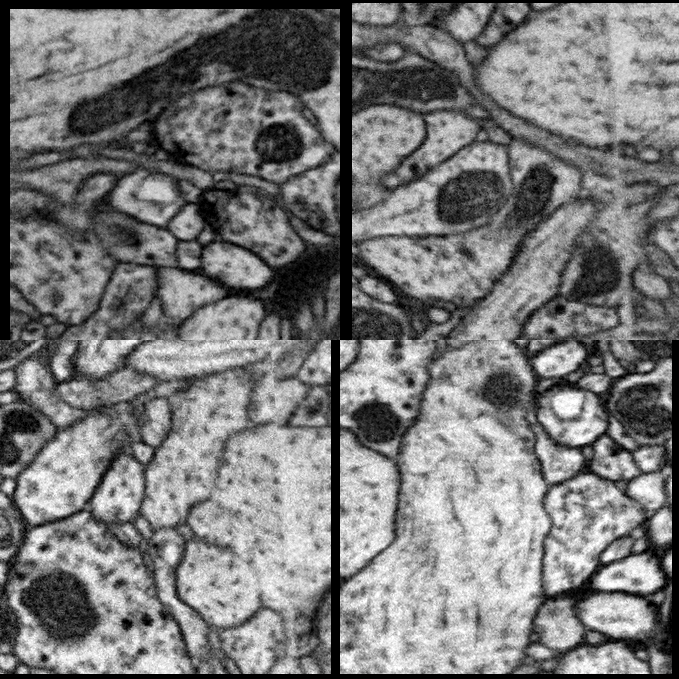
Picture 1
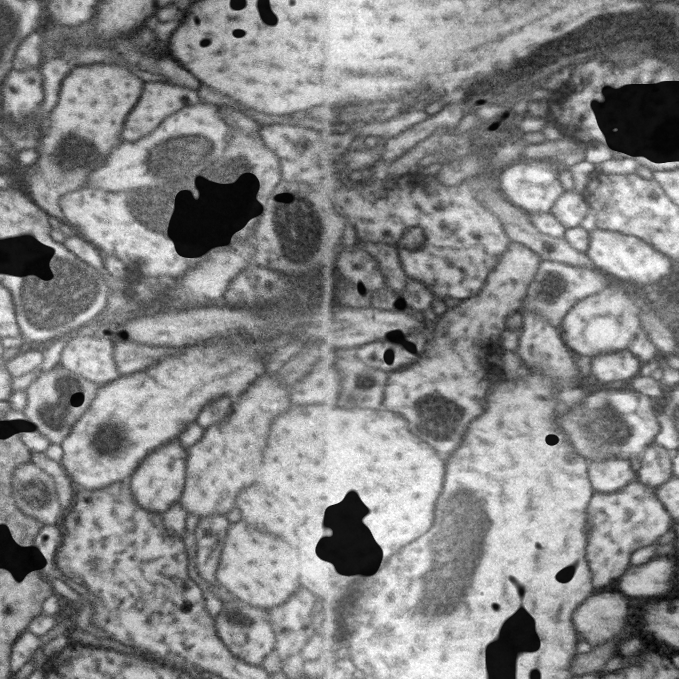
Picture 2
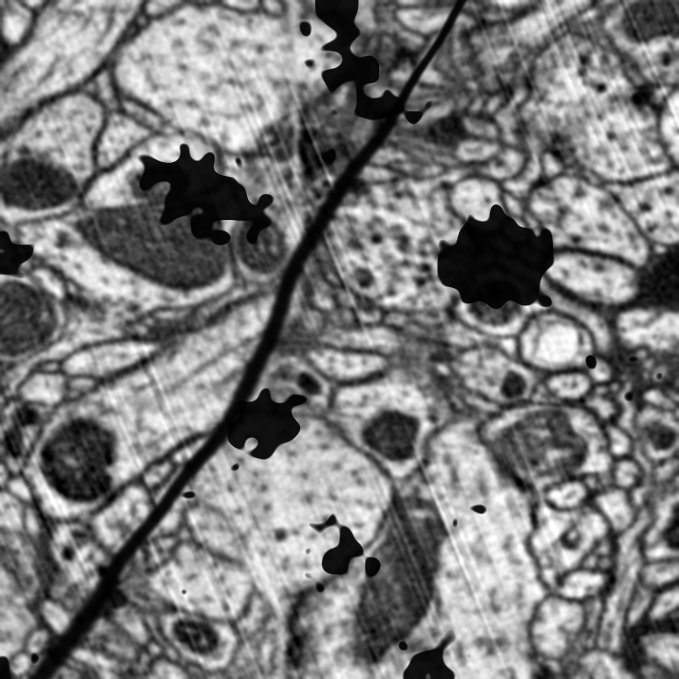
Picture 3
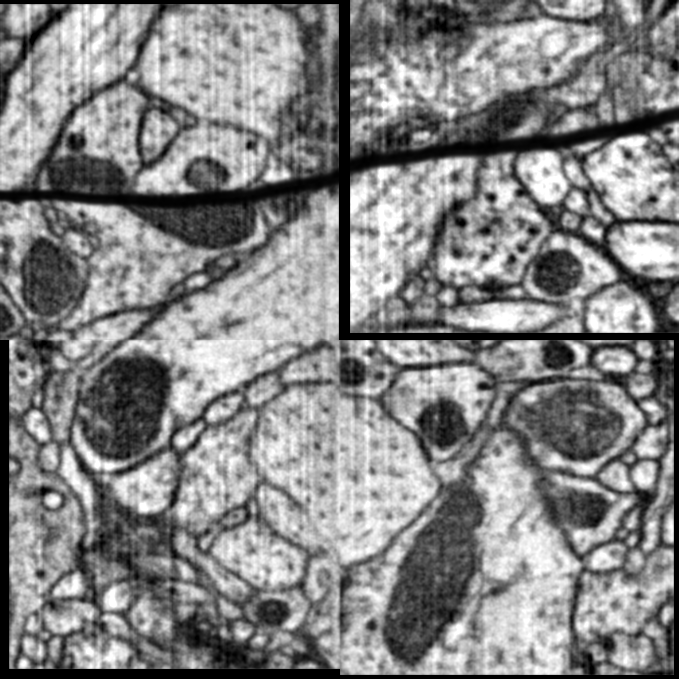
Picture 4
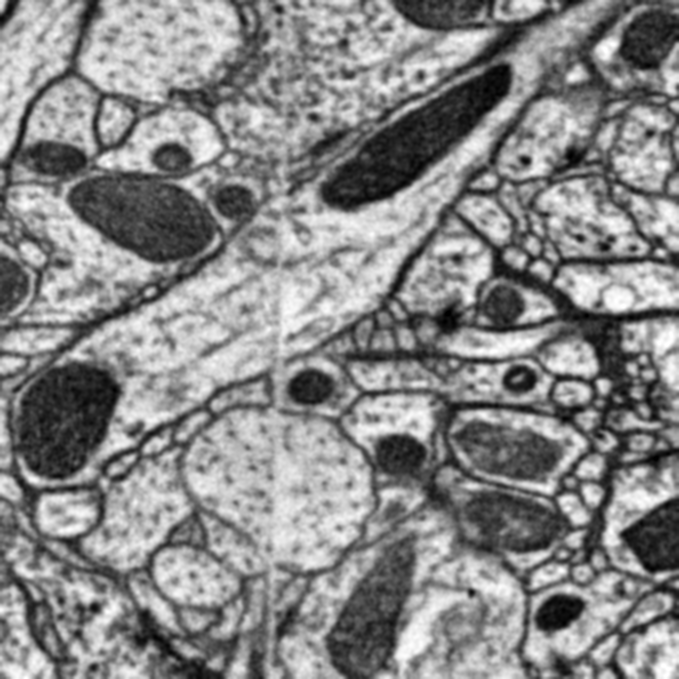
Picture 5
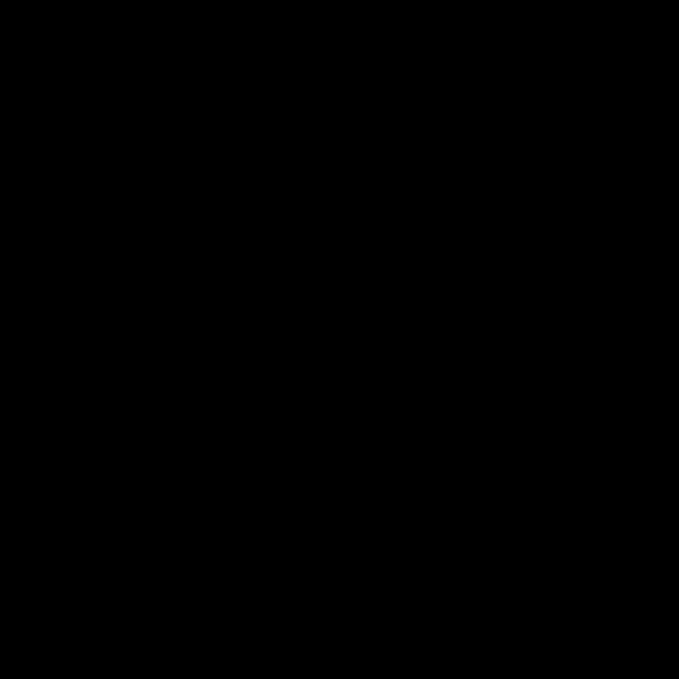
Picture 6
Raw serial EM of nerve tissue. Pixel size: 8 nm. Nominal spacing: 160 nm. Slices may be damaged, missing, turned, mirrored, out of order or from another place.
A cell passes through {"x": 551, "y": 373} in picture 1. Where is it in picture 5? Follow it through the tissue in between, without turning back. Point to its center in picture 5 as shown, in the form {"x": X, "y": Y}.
{"x": 569, "y": 393}

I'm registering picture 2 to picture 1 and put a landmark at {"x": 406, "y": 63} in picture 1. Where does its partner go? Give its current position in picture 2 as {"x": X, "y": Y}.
{"x": 123, "y": 21}

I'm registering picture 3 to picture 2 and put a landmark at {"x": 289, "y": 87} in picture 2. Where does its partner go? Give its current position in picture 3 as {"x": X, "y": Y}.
{"x": 258, "y": 116}

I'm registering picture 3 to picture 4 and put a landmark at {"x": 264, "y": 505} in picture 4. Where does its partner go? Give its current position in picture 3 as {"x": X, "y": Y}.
{"x": 201, "y": 535}

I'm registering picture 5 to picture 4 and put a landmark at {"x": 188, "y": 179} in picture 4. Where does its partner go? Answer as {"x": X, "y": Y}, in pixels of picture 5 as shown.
{"x": 143, "y": 158}

